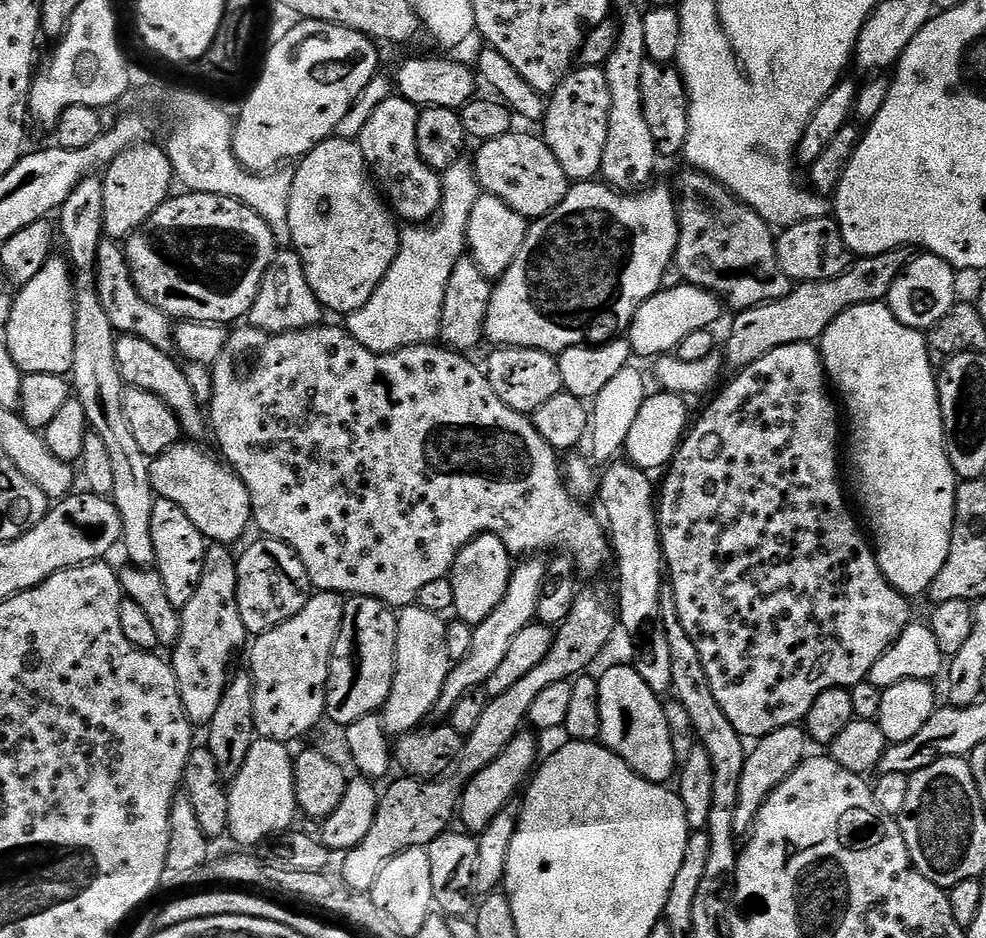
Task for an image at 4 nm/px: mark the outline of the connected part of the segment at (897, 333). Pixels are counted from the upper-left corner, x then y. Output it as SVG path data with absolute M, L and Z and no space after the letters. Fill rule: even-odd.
M876 301L843 311L821 334L818 347L831 387L838 396L840 391L839 399L846 413L846 476L852 479L866 524L868 519L878 566L902 595L923 597L934 578L938 578L946 554L950 554L958 483L944 445L938 376L934 368L932 372L934 360L928 351L925 333L907 328L898 322L887 303Z

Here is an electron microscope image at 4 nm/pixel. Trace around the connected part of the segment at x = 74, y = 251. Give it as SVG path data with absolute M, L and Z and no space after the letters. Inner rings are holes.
M100 174L84 176L74 190L70 190L70 198L58 210L58 236L64 240L66 259L72 273L72 295L76 297L74 302L74 362L70 373L70 384L74 389L74 398L82 402L86 409L86 418L91 431L102 438L110 454L112 473L114 473L114 490L110 497L115 504L118 514L122 518L122 534L120 544L128 555L127 563L138 568L152 568L155 565L154 538L150 535L150 517L154 515L154 502L158 499L156 491L150 482L150 466L152 461L149 456L138 446L134 434L130 430L130 422L126 422L126 410L122 410L122 398L126 391L126 385L122 374L118 370L118 358L116 357L116 327L112 324L110 314L106 314L106 306L102 306L100 287L96 284L96 263L98 262L98 250L104 234L104 207L102 206L102 186L104 177Z

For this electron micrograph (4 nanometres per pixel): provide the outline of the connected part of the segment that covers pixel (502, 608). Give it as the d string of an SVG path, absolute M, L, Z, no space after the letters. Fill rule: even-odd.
M528 558L513 567L512 577L506 586L506 596L502 598L502 602L498 602L494 614L490 614L486 622L475 625L472 629L470 654L453 663L434 709L437 717L439 715L440 718L451 717L454 706L467 692L487 685L490 674L494 674L494 669L502 663L504 656L510 651L510 642L514 642L516 635L526 630L526 626L536 620L538 590L542 588L545 567L545 561L540 558Z

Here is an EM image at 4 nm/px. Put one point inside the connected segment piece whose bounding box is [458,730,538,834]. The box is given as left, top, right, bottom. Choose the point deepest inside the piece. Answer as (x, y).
(495, 786)

